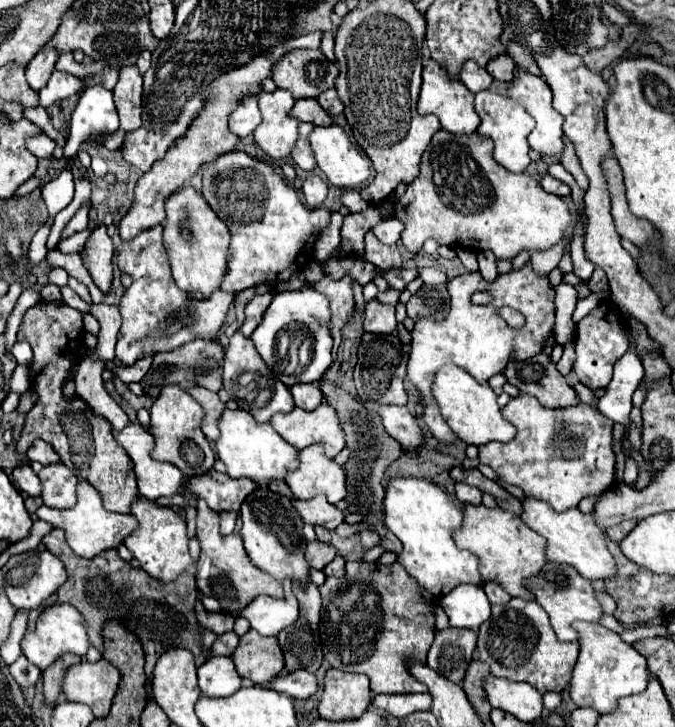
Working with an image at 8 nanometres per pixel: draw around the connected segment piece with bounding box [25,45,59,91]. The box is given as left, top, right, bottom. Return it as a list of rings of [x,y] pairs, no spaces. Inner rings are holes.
[[[43,47],[27,65],[25,69],[25,79],[29,83],[29,87],[33,91],[41,91],[41,87],[45,87],[45,83],[49,81],[53,69],[55,69],[55,61],[57,61],[59,53],[51,51],[51,47]]]

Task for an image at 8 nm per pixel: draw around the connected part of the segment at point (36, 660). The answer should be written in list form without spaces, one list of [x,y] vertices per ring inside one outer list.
[[[55,603],[51,607],[45,607],[37,617],[35,629],[33,631],[27,629],[21,639],[23,655],[41,671],[47,669],[63,653],[75,653],[75,655],[83,657],[87,653],[87,649],[89,649],[89,639],[87,639],[85,627],[83,627],[83,617],[69,603]]]

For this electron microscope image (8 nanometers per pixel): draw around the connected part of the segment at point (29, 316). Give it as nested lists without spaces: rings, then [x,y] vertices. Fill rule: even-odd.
[[[39,301],[23,315],[17,339],[27,341],[35,351],[29,377],[31,377],[31,389],[35,389],[39,395],[39,401],[27,413],[23,433],[17,441],[17,451],[25,455],[37,437],[45,439],[59,453],[65,467],[69,467],[79,479],[91,483],[99,491],[103,499],[103,507],[107,511],[129,513],[131,501],[139,493],[137,493],[133,463],[127,451],[115,441],[111,433],[113,429],[111,423],[89,411],[89,407],[81,399],[65,401],[61,391],[71,369],[81,359],[77,357],[77,351],[83,341],[83,315],[67,305]]]

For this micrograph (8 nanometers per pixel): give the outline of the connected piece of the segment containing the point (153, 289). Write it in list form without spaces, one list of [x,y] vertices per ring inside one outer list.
[[[151,227],[141,231],[131,241],[121,241],[117,247],[117,267],[131,275],[133,283],[125,289],[119,301],[121,313],[121,329],[117,335],[115,357],[123,365],[131,365],[145,355],[155,355],[163,351],[163,325],[171,323],[171,349],[177,349],[195,337],[199,339],[217,339],[221,325],[225,323],[227,309],[233,303],[233,293],[225,293],[221,289],[213,291],[213,301],[205,299],[201,293],[185,293],[181,291],[173,277],[167,261],[167,253],[161,239],[161,227]]]

